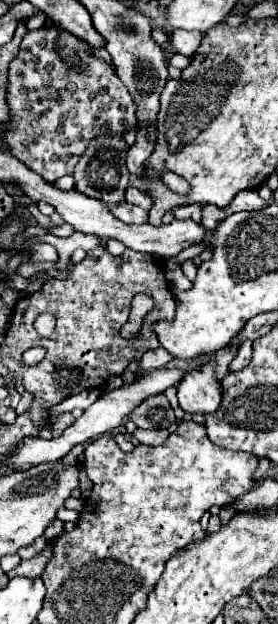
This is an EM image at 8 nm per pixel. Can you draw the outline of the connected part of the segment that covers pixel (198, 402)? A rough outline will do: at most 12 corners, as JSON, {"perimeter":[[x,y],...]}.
{"perimeter":[[215,361],[187,373],[177,387],[185,413],[221,405]]}

